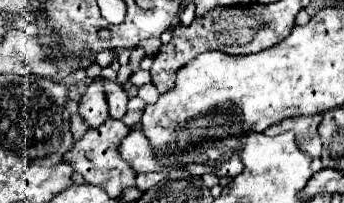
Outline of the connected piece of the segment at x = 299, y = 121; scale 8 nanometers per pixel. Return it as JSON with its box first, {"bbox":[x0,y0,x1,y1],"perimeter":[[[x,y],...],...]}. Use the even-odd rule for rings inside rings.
{"bbox":[265,113,323,157],"perimeter":[[[315,113],[315,115],[297,115],[297,117],[283,119],[281,123],[275,123],[271,127],[267,127],[265,133],[269,137],[273,137],[273,135],[279,135],[279,133],[285,133],[285,131],[295,131],[299,147],[305,153],[309,153],[311,157],[319,157],[321,149],[323,149],[321,137],[317,133],[317,127],[319,127],[321,119],[323,119],[321,113]]]}

